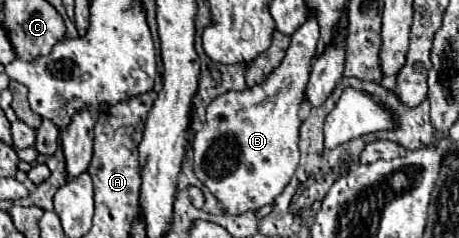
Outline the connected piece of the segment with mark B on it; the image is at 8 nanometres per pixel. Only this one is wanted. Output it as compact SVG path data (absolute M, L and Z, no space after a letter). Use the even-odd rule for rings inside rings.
M309 17L293 33L281 65L263 83L245 91L229 91L207 107L205 125L193 139L193 169L197 179L213 193L223 213L243 215L271 205L293 177L299 163L297 139L301 119L297 113L303 105L317 39L319 25Z

